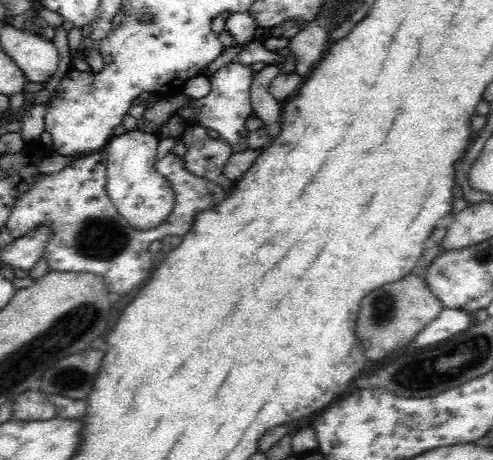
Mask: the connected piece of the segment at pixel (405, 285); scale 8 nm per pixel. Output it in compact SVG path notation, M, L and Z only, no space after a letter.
M407 274L396 282L374 289L362 300L356 322L356 340L359 346L363 346L368 361L384 358L388 352L410 344L416 334L440 314L443 307L420 277Z

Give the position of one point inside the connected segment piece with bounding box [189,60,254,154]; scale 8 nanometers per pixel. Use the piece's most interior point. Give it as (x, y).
(227, 106)

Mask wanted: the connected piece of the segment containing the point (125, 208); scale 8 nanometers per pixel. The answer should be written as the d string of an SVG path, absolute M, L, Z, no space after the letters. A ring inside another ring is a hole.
M136 128L121 135L114 135L103 149L108 161L106 194L123 220L134 229L148 230L157 227L163 223L174 206L175 194L170 182L155 169L159 140L160 138L151 133Z

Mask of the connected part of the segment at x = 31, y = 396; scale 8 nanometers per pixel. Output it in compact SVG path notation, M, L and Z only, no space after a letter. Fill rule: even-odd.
M27 391L14 398L13 418L15 421L51 419L57 416L54 403L39 391Z

